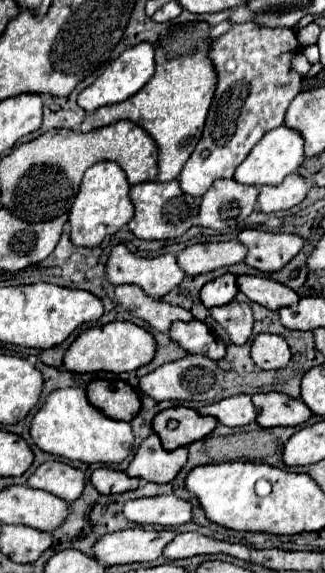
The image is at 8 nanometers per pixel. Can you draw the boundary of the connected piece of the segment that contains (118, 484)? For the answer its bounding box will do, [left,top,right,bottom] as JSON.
[91,468,139,494]

